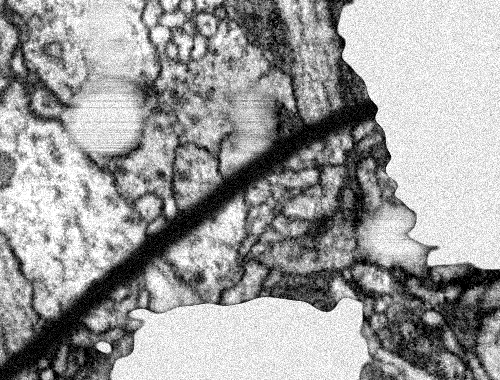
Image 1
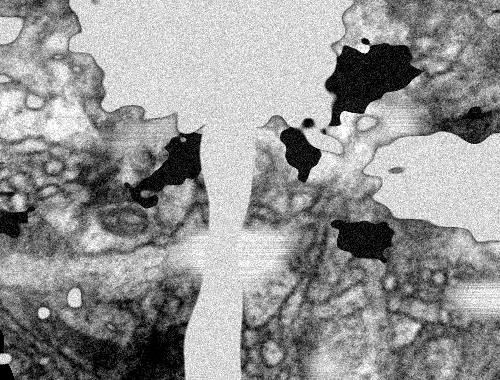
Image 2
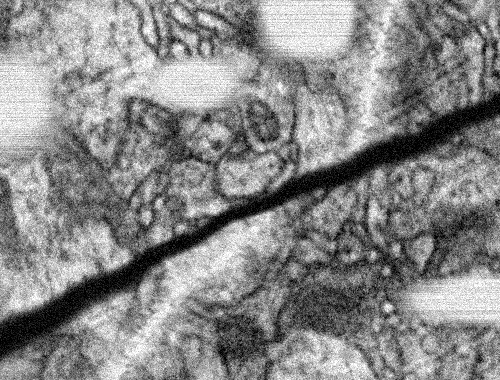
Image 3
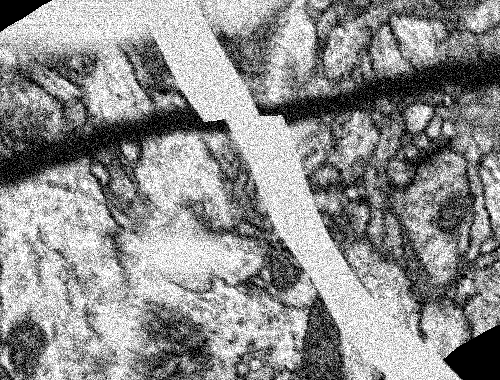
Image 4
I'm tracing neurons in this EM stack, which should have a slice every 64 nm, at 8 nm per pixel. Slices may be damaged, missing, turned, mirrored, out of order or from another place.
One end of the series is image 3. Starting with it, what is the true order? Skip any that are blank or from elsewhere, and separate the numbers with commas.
3, 2, 1, 4

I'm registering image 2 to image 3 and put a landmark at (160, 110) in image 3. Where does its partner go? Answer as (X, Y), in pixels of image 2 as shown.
(100, 130)

